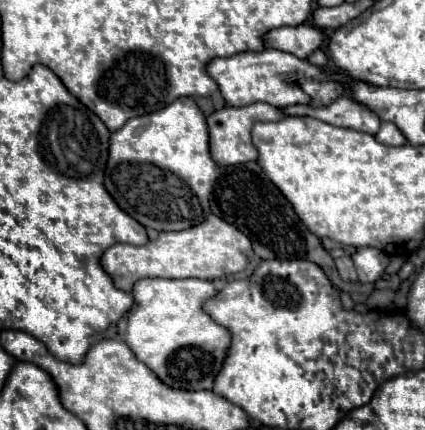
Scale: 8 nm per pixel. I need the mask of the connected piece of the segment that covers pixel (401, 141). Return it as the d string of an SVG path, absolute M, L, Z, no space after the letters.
M387 121L381 123L375 139L379 139L379 143L387 143L387 145L405 145L407 143L407 139L399 131L399 127L393 123L387 123Z

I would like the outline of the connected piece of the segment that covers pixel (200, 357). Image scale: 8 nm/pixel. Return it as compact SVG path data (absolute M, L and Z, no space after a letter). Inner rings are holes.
M141 279L133 287L135 305L117 323L119 335L135 353L135 357L143 361L151 371L155 371L163 383L175 389L189 389L189 391L211 389L231 345L231 333L225 327L217 325L203 311L205 301L217 297L217 293L219 291L209 279Z

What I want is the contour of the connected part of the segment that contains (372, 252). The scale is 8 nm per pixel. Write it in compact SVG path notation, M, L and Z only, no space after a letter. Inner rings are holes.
M359 247L351 257L353 257L353 263L355 263L361 283L381 279L383 271L389 263L389 257L375 247Z

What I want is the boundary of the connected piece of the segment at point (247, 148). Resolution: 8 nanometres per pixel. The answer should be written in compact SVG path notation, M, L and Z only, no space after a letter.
M251 103L245 107L225 107L221 111L215 111L207 117L209 125L209 143L211 143L211 155L215 163L219 165L237 165L245 161L255 161L257 159L257 149L251 141L251 127L257 121L281 121L287 115L269 103Z

